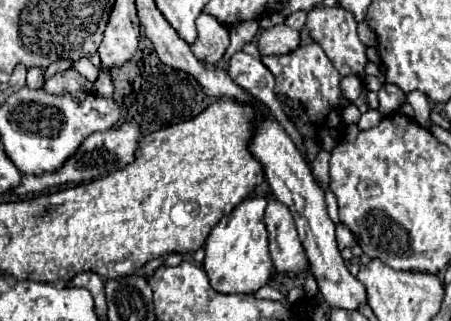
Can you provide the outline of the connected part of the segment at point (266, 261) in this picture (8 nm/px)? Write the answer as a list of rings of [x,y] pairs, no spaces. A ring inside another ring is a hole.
[[[268,196],[246,198],[218,224],[214,224],[206,240],[204,270],[210,286],[222,294],[250,294],[264,286],[272,274],[272,260],[268,252],[268,230],[264,224],[264,210]]]

